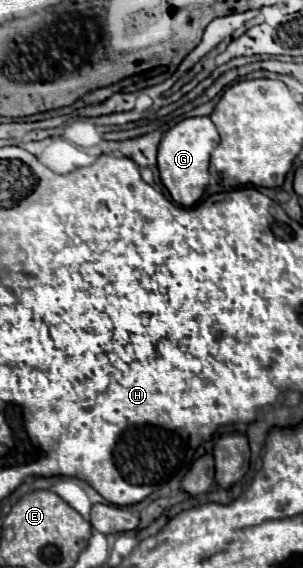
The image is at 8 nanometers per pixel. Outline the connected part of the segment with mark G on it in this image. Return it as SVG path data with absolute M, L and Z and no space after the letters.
M208 116L186 118L164 134L158 146L158 172L162 184L166 186L176 204L194 206L202 198L204 188L208 186L208 158L218 142L218 130Z

